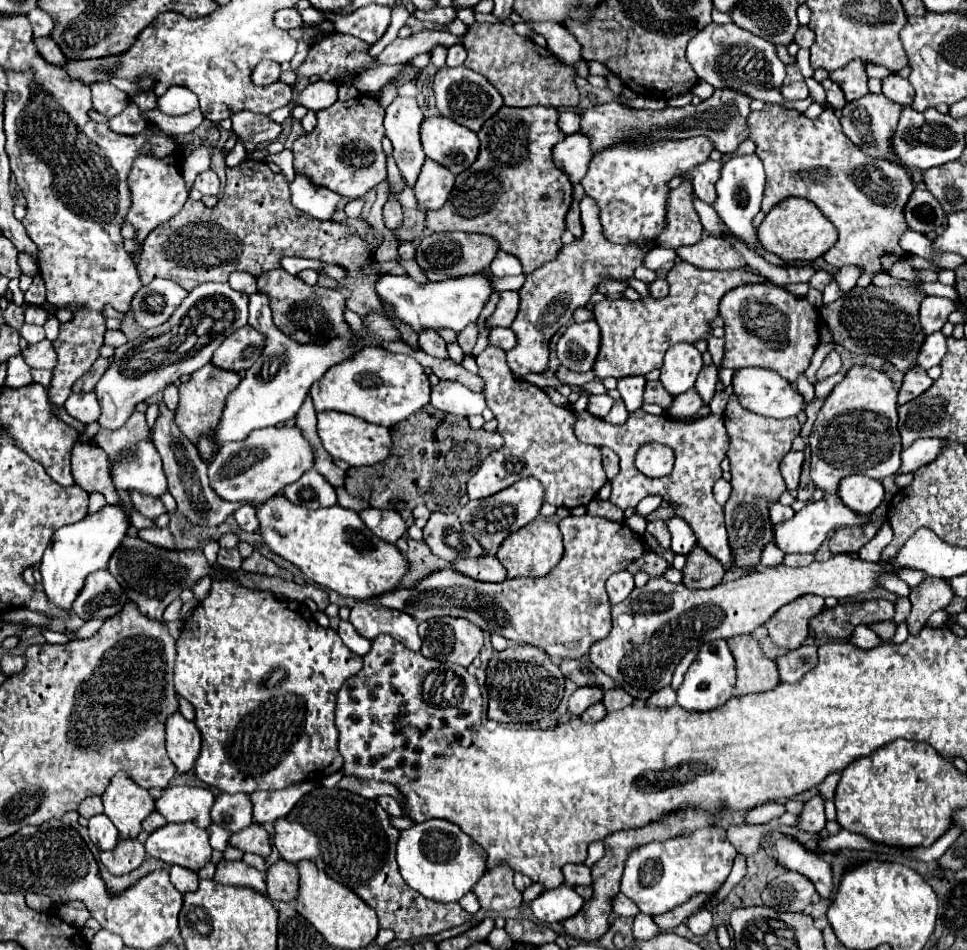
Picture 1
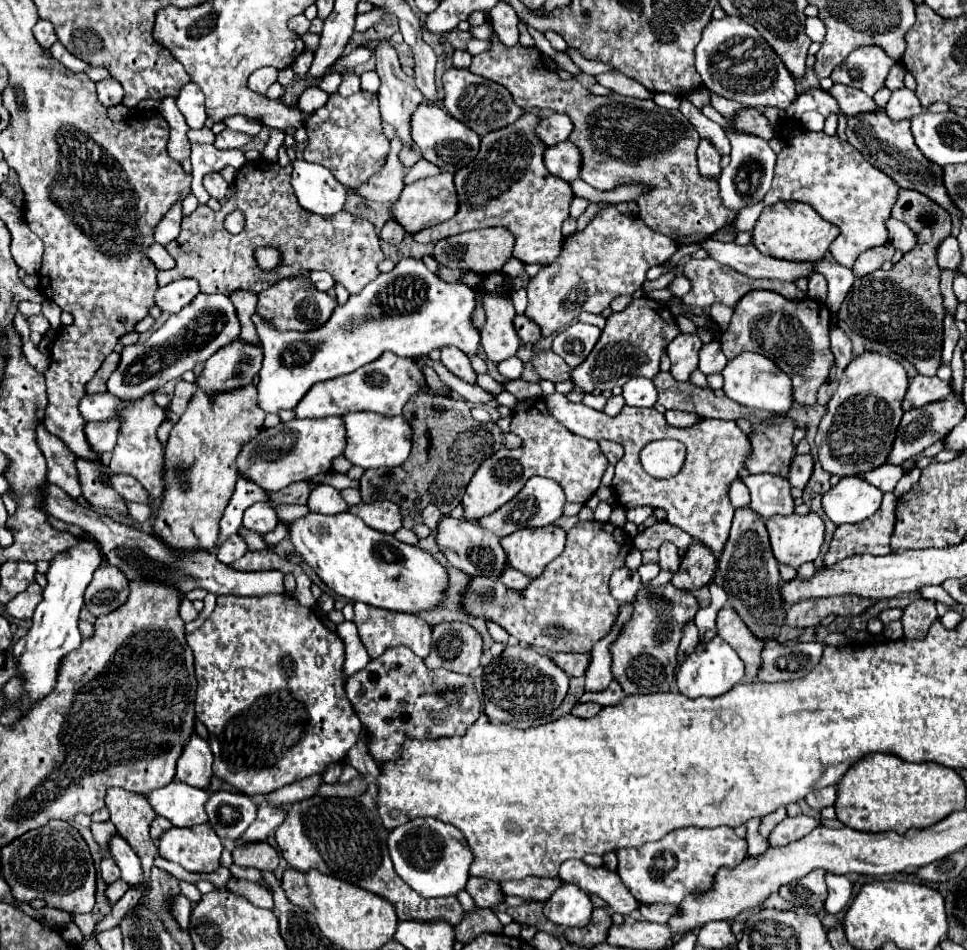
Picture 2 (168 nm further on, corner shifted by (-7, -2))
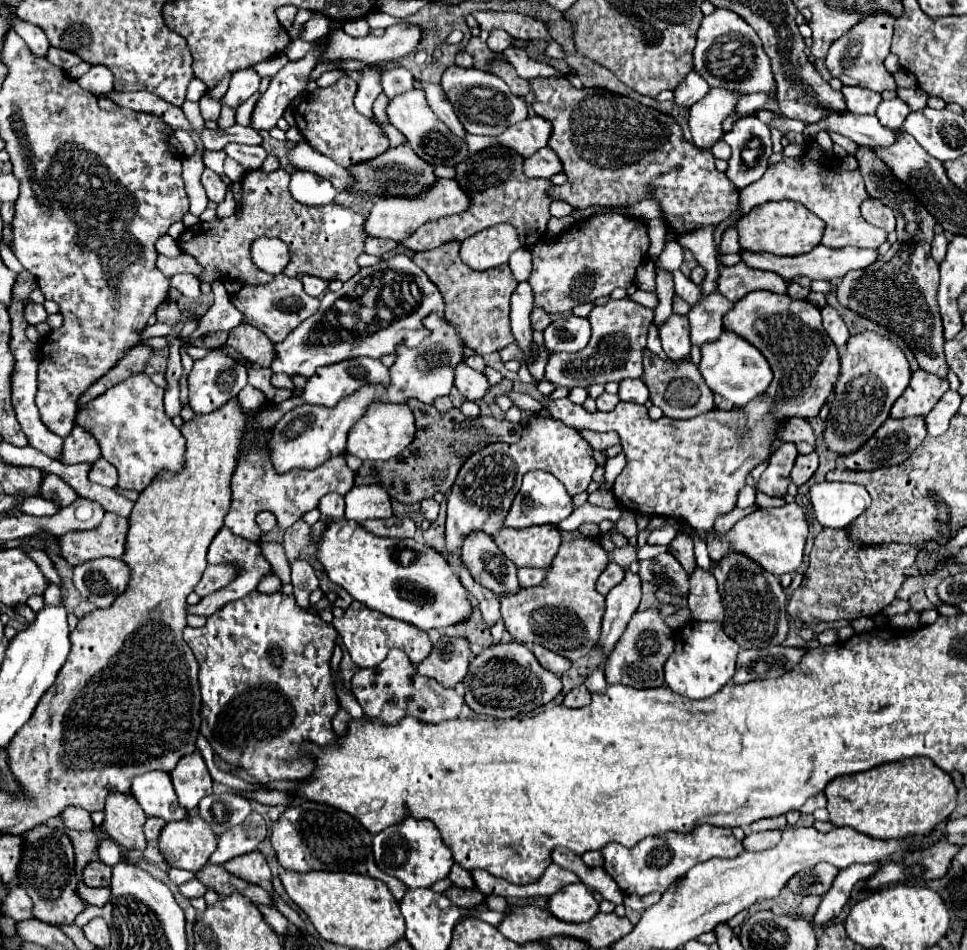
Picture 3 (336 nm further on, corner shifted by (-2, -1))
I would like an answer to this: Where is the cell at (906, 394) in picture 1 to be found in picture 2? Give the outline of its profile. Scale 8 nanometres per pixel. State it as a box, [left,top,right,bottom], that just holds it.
[903,375,951,411]

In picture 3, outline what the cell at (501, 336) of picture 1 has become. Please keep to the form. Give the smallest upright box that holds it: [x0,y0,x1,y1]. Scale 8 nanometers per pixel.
[530,308,552,332]

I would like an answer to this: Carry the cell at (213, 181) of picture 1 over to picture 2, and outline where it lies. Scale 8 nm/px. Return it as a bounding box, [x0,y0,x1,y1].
[203,173,229,201]

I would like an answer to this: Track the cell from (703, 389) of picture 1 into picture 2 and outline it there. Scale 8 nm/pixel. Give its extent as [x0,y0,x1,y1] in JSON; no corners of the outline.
[699,339,727,375]

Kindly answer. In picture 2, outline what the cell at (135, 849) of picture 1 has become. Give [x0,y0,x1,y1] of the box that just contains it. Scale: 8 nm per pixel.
[101,857,119,883]

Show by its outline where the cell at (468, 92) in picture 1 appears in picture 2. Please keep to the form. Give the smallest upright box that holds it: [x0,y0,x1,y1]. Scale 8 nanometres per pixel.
[443,67,523,137]

